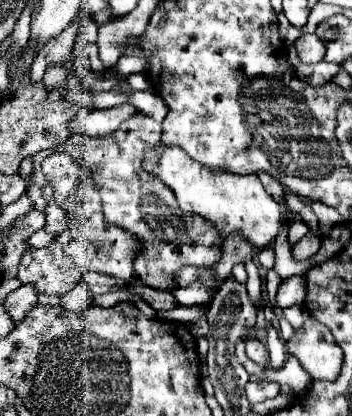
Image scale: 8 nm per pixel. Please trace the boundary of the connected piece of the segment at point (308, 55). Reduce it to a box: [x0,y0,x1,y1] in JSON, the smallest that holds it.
[294,34,324,64]

